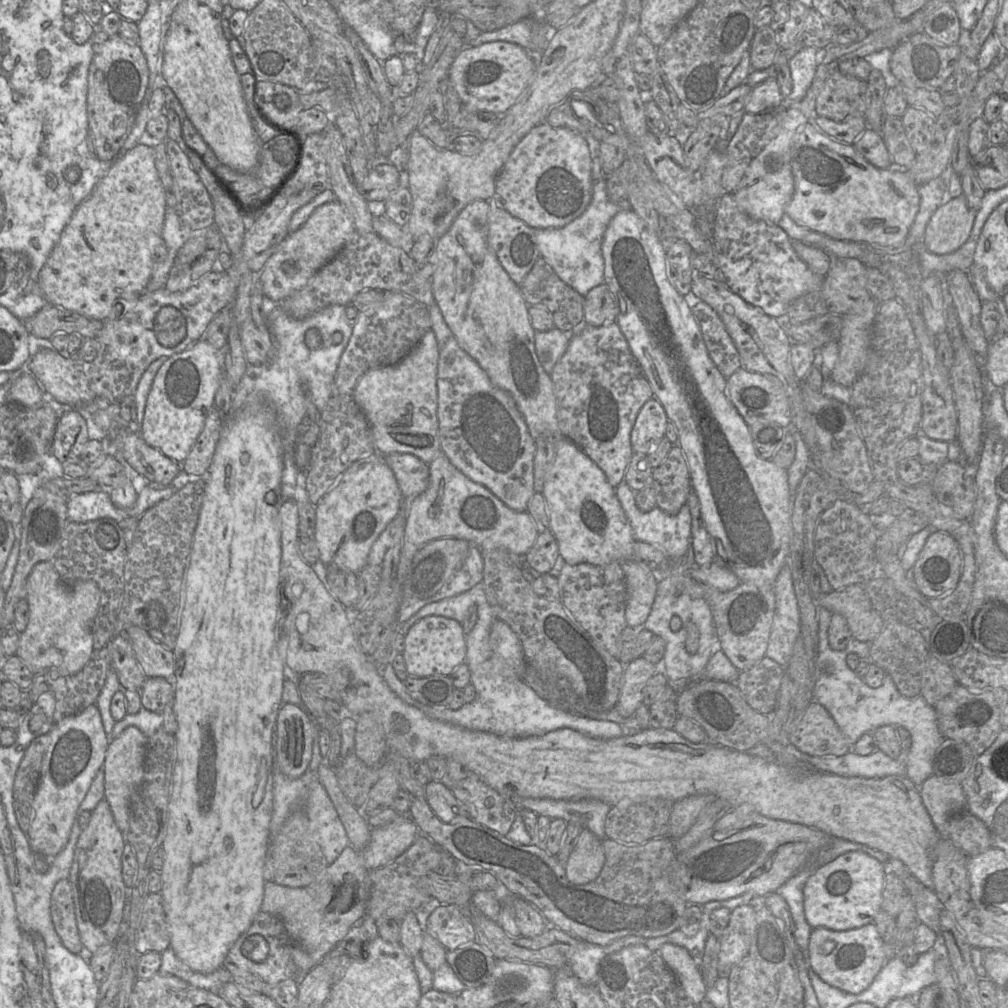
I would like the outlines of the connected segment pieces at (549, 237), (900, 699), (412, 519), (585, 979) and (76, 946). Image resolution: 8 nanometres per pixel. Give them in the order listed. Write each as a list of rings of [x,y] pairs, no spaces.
[[[604,176],[594,183],[591,201],[579,217],[560,228],[535,229],[540,256],[563,282],[584,297],[592,288],[604,283],[603,236],[611,219],[624,209],[631,209],[630,204],[626,199],[621,201],[609,199]]]
[[[817,606],[817,616],[819,642],[815,662],[814,701],[826,708],[851,747],[863,734],[872,733],[881,726],[902,726],[907,729],[911,735],[912,743],[909,751],[905,754],[905,774],[915,786],[920,787],[933,774],[933,757],[945,739],[938,727],[934,708],[921,695],[914,698],[902,696],[892,678],[887,674],[880,687],[869,687],[848,667],[846,662],[846,657],[850,653],[856,654],[860,659],[870,659],[869,643],[852,638],[844,650],[833,650],[828,642],[828,628],[832,613]]]
[[[443,452],[429,464],[429,472],[430,477],[427,489],[410,500],[408,506],[405,506],[403,510],[406,512],[406,524],[396,575],[399,583],[404,583],[417,551],[433,540],[441,538],[463,539],[471,545],[478,546],[480,549],[505,549],[513,556],[523,557],[533,546],[538,536],[538,531],[527,511],[518,512],[510,509],[489,489],[482,484],[472,481],[458,470]]]
[[[626,936],[607,946],[599,946],[581,941],[570,957],[568,967],[572,973],[585,985],[596,985],[596,977],[600,962],[609,954],[621,949],[642,943],[642,940],[659,940],[660,937],[643,938],[640,936]]]
[[[68,878],[55,885],[51,895],[51,918],[62,944],[73,954],[83,947],[75,916],[72,886]]]

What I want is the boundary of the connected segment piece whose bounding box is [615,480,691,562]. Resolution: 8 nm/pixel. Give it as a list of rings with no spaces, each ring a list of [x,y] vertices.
[[[624,480],[615,490],[631,526],[635,541],[642,541],[655,546],[673,561],[679,562],[684,559],[690,545],[691,535],[691,514],[688,506],[685,504],[674,516],[666,514],[657,506],[649,512],[642,512],[635,502],[635,493],[638,491],[633,491]]]

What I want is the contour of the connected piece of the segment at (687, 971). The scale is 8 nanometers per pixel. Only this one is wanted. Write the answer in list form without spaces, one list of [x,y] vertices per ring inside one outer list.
[[[665,943],[656,952],[675,974],[679,984],[695,1006],[706,999],[708,986],[705,984],[698,966],[685,948]]]

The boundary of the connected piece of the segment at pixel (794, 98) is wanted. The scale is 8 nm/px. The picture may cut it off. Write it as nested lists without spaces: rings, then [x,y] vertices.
[[[806,47],[789,59],[792,91],[784,105],[797,103],[803,99],[825,54],[825,48]]]

